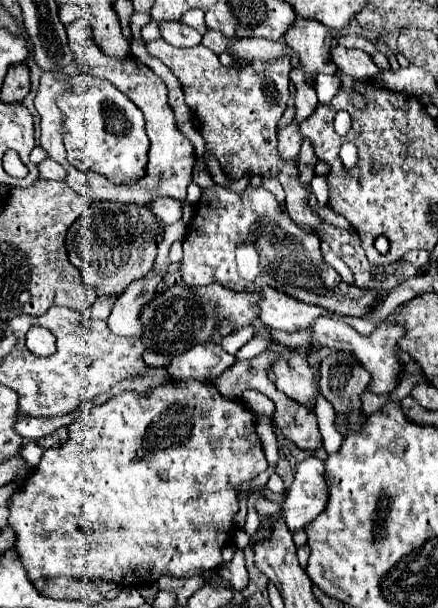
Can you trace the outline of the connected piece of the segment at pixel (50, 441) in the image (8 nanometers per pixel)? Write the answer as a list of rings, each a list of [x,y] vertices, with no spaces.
[[[60,427],[56,431],[53,431],[51,435],[47,435],[47,437],[43,437],[43,439],[39,439],[37,443],[41,445],[41,447],[59,447],[61,443],[65,443],[67,439],[69,438],[68,429],[65,429],[65,427]]]

